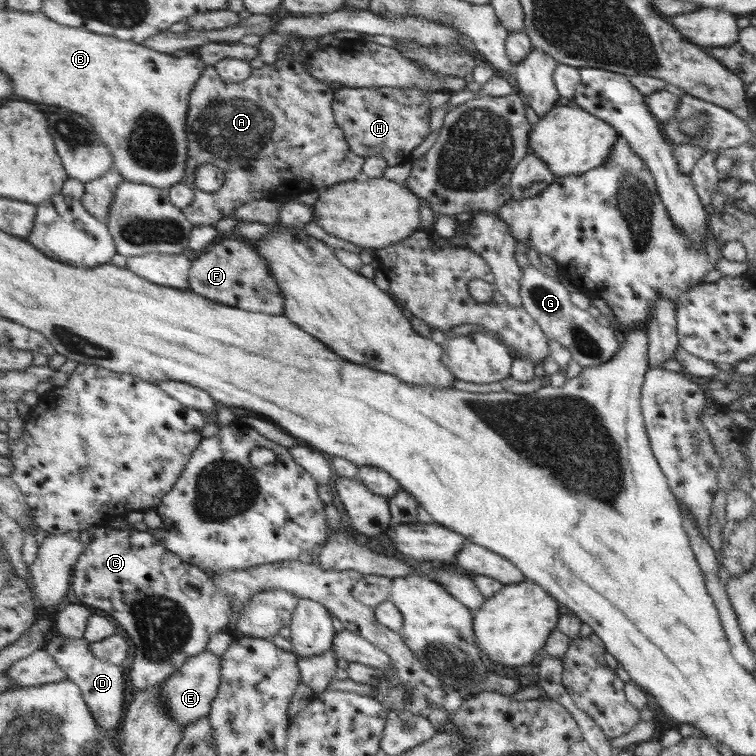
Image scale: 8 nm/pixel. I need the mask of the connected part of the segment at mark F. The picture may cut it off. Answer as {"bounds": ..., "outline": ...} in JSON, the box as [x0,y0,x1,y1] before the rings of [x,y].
{"bounds":[188,240,286,315],"outline":[[[221,240],[192,262],[193,268],[188,280],[189,289],[197,294],[247,311],[272,315],[284,314],[286,304],[278,279],[274,277],[266,258],[258,253],[257,247],[248,244],[246,240]]]}

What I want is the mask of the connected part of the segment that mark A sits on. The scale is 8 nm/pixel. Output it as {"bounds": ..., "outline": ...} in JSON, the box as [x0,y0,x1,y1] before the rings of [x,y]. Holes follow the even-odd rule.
{"bounds":[182,59,366,226],"outline":[[[278,59],[273,64],[252,70],[251,76],[240,83],[226,83],[215,66],[208,65],[190,96],[187,135],[190,160],[183,180],[194,193],[189,206],[182,209],[194,226],[211,225],[234,216],[235,210],[252,200],[279,200],[296,197],[312,189],[325,189],[340,182],[364,180],[366,159],[351,150],[350,142],[335,121],[334,90],[310,73],[305,59]],[[200,164],[215,164],[225,171],[224,185],[217,192],[205,192],[196,185],[195,170]]]}

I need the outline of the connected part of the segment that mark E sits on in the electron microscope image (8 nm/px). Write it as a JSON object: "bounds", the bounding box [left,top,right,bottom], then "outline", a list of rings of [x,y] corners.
{"bounds":[162,649,222,727],"outline":[[[206,649],[199,656],[189,658],[175,674],[164,681],[162,700],[168,708],[168,714],[182,726],[187,727],[208,716],[212,702],[218,696],[222,684],[222,657]]]}

